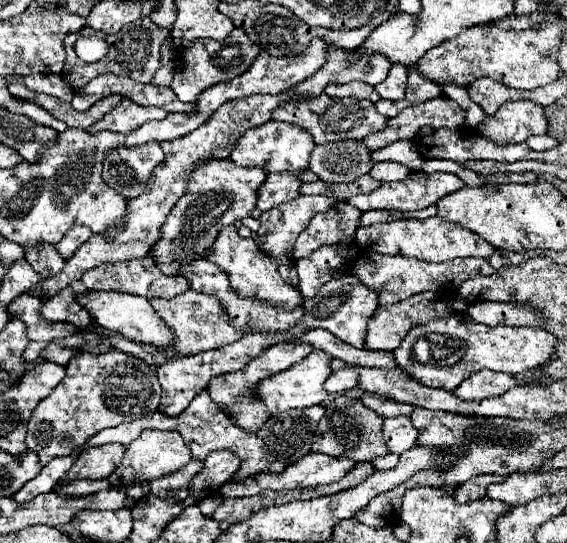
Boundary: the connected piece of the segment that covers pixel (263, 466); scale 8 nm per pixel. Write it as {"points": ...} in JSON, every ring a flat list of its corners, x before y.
{"points":[[206,390,200,392,190,406,186,408,186,412,182,412,182,416,166,416,164,412,150,412,148,416,136,420,136,422,128,422,128,424,120,424,116,428,104,430,100,434,96,434,96,438,92,438,86,446,98,446,98,444,106,444,106,442,120,442,120,444,130,444,134,442,142,430,146,428,162,428,162,430,178,430,184,438,184,442,190,446,192,458,205,461,206,456,212,450,230,450,240,458,240,468,234,474,234,478,230,482,242,482,250,476,262,474,262,472,284,472,286,466,296,464,304,454,310,452,310,444,312,444,312,436,318,428,318,422,324,414,324,406,316,404,310,406,306,410,290,410,290,412,282,412,282,416,272,416,264,428,256,434,248,434,244,430,240,430,238,426,230,424,230,420,226,418,226,414,222,410,214,410,214,402,210,400,210,396,206,396]]}

